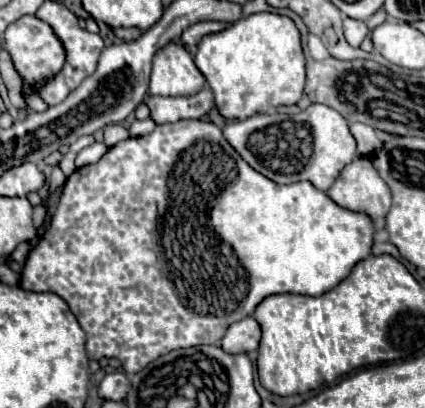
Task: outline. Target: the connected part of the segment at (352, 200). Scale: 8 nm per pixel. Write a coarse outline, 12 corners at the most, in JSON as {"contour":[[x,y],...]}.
{"contour":[[367,157],[353,159],[327,195],[373,221],[391,191]]}

